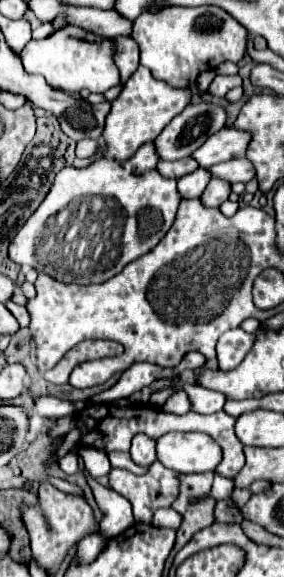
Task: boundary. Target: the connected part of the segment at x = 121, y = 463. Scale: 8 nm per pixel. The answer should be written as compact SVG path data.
M110 453L108 457L110 457L110 463L112 463L112 467L128 469L128 471L132 471L132 473L136 473L136 475L144 475L144 473L148 471L146 467L140 467L140 465L136 465L136 463L130 459L130 453Z

